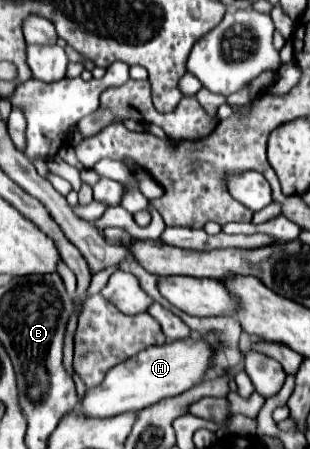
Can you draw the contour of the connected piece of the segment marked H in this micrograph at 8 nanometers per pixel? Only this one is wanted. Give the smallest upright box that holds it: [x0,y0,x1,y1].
[79,337,211,419]

